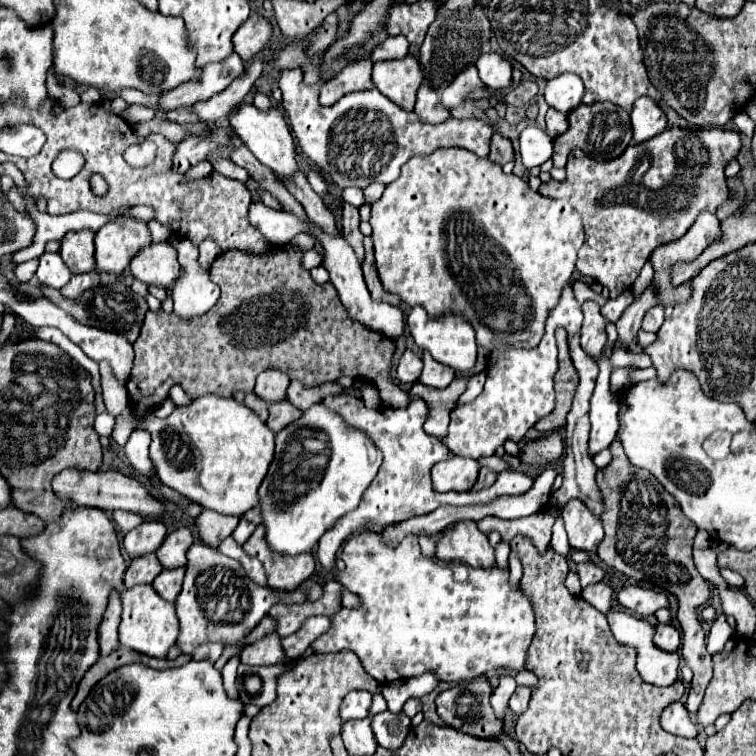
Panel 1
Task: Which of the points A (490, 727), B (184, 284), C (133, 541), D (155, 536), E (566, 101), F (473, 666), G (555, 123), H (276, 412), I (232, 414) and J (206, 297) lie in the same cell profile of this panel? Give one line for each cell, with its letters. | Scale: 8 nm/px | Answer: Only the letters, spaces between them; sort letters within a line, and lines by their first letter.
A
B J
C D
E
F
G
H
I

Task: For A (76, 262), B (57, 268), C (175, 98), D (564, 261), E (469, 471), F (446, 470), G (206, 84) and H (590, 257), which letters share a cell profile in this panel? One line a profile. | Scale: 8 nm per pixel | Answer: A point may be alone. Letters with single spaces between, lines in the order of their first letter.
A
B
C G
D
E F
H

